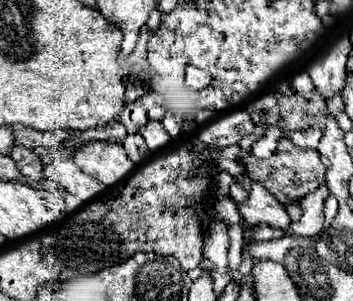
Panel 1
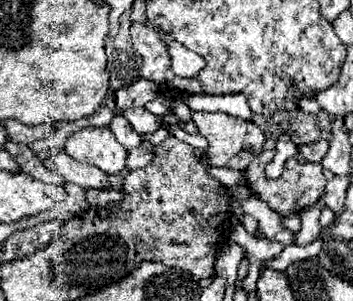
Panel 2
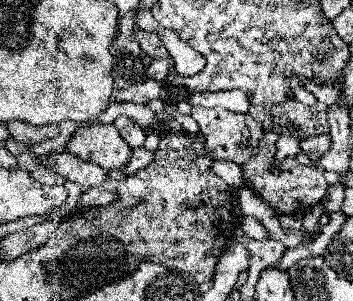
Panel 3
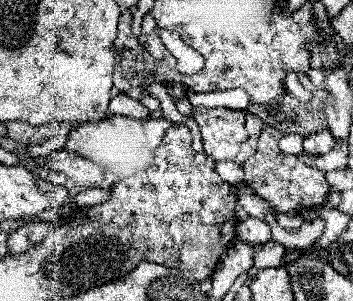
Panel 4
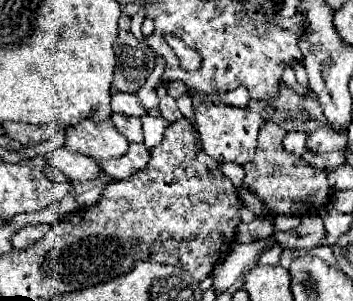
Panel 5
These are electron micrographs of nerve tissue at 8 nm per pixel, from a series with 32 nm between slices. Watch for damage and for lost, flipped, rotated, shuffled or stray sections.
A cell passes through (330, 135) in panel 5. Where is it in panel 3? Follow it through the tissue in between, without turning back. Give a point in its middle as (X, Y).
(315, 147)

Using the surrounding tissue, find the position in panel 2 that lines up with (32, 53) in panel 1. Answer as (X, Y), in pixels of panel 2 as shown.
(28, 41)

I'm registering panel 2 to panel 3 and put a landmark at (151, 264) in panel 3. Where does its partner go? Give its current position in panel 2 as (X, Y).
(151, 262)

